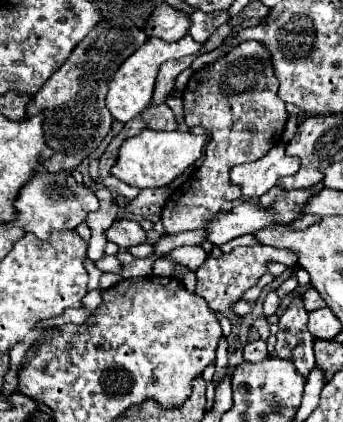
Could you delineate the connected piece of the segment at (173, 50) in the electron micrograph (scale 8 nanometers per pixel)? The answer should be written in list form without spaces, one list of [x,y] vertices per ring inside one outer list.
[[[190,35],[182,37],[180,41],[174,43],[164,43],[162,39],[148,39],[144,43],[144,47],[140,47],[136,53],[132,53],[122,67],[116,71],[116,75],[110,79],[108,83],[108,95],[106,95],[106,107],[110,109],[112,117],[128,123],[132,121],[136,115],[140,115],[140,111],[144,111],[144,107],[148,107],[152,103],[152,95],[154,95],[154,83],[156,83],[156,75],[158,75],[158,67],[168,61],[168,59],[178,59],[184,57],[184,53],[198,53],[204,47],[204,43],[194,41]]]

